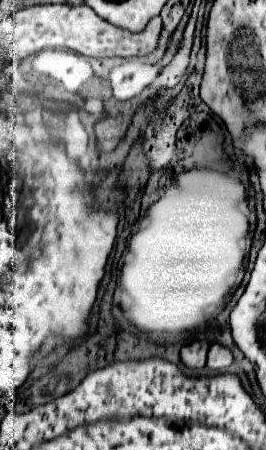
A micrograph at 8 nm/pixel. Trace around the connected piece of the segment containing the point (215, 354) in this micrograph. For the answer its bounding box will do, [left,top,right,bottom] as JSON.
[208,344,232,370]

